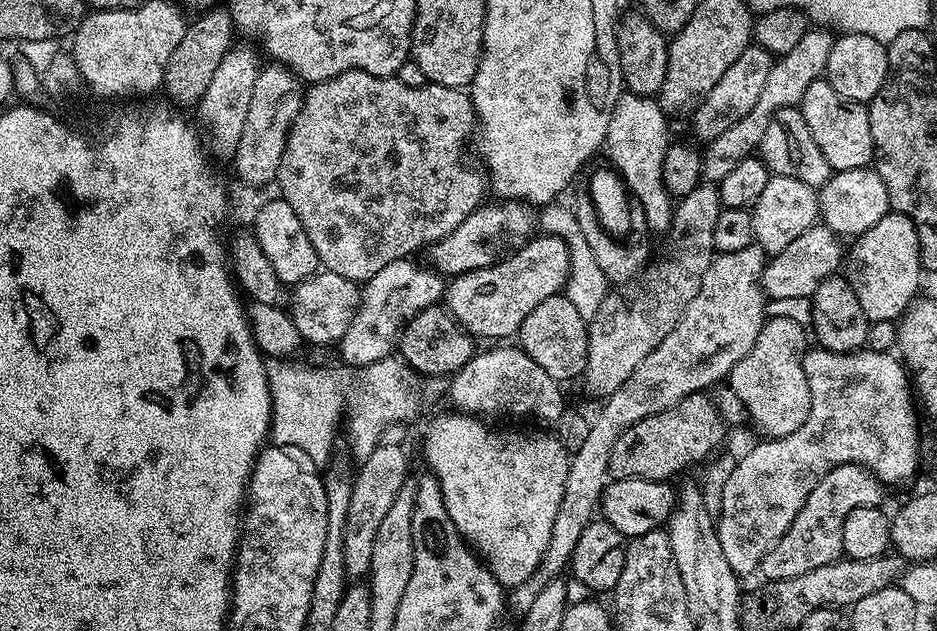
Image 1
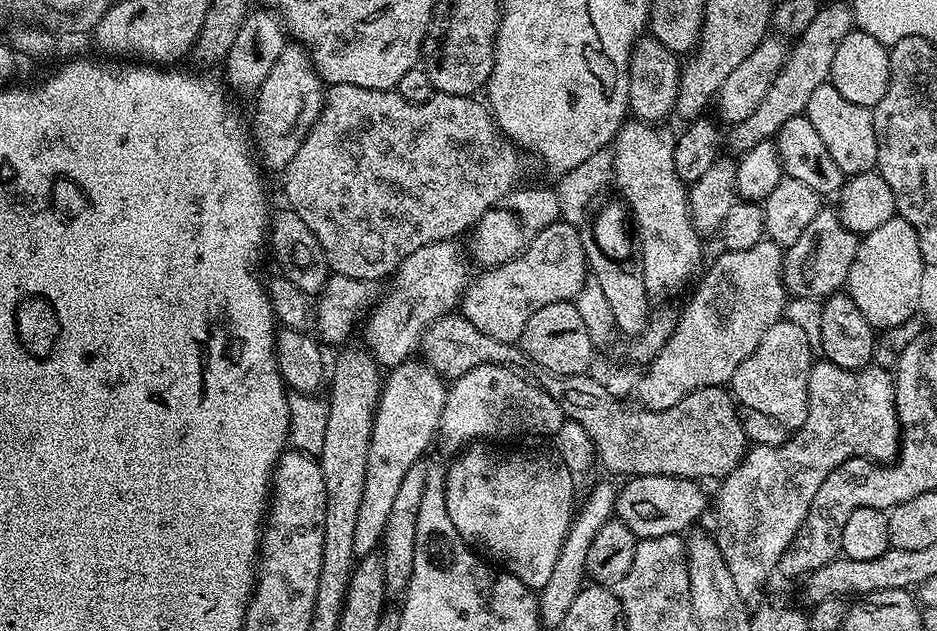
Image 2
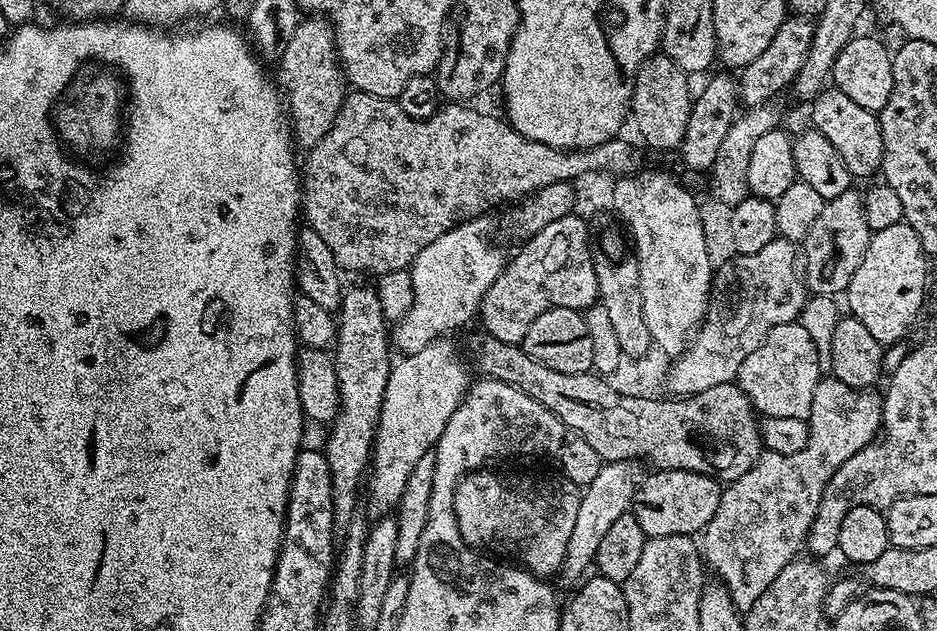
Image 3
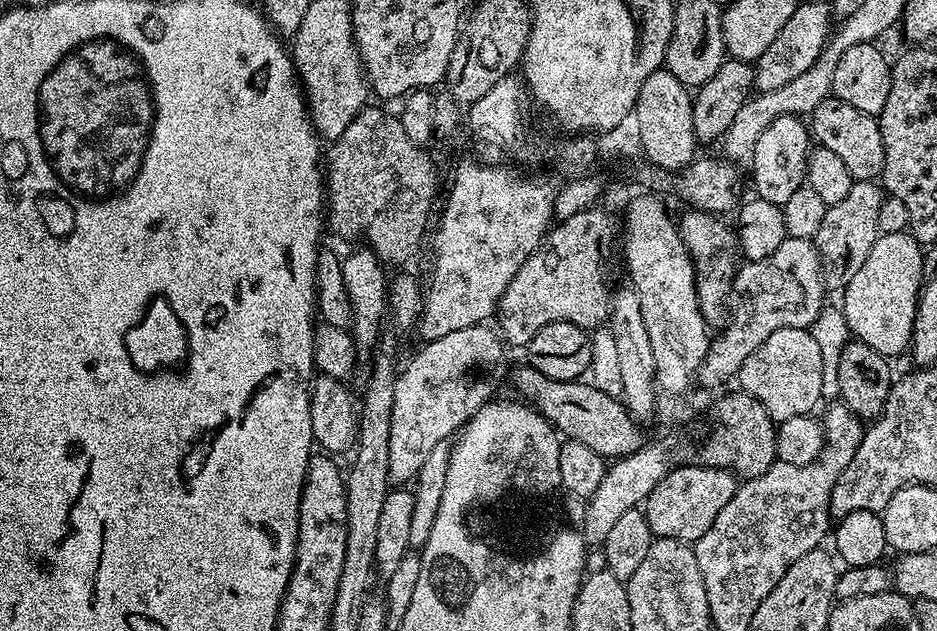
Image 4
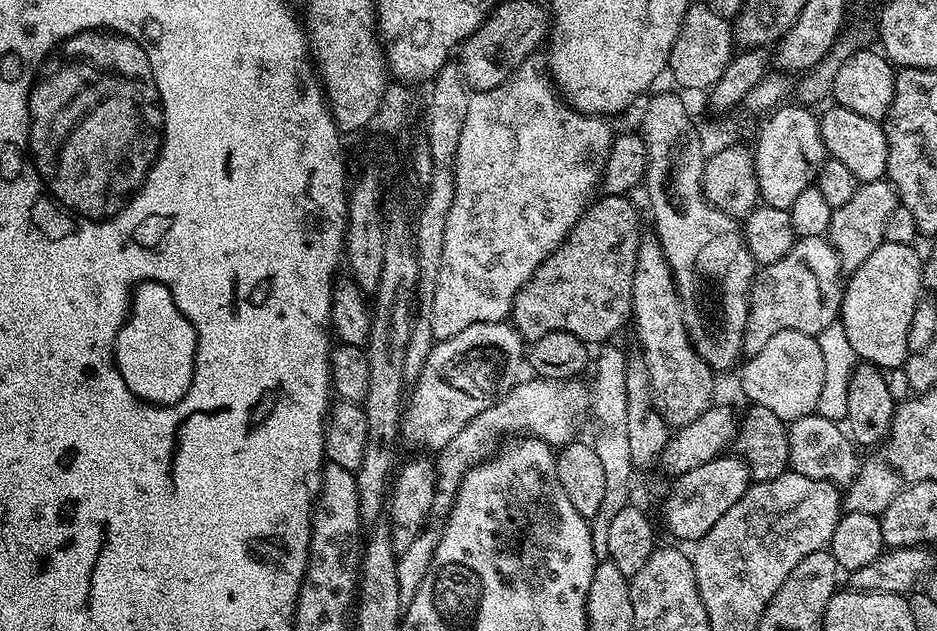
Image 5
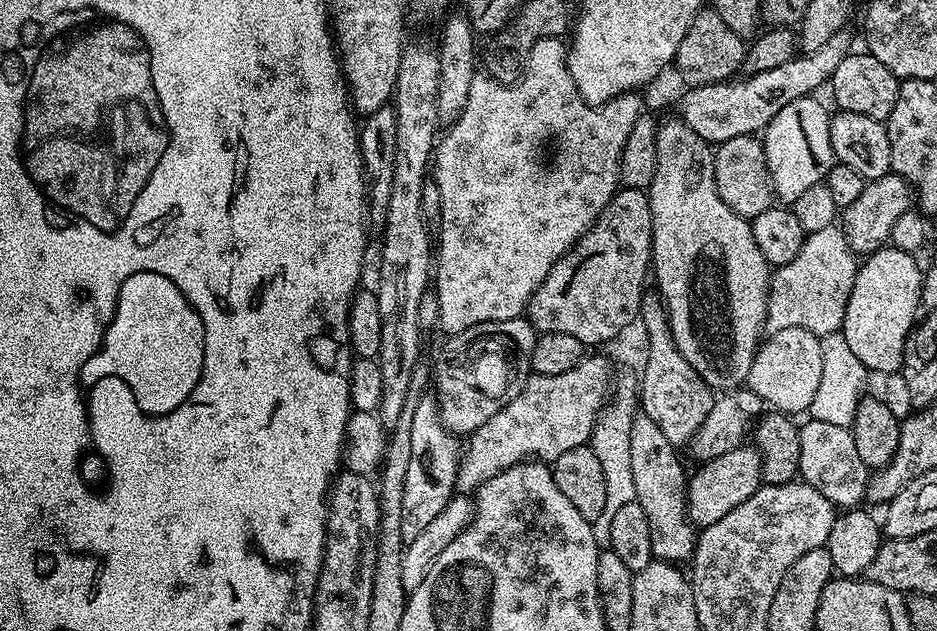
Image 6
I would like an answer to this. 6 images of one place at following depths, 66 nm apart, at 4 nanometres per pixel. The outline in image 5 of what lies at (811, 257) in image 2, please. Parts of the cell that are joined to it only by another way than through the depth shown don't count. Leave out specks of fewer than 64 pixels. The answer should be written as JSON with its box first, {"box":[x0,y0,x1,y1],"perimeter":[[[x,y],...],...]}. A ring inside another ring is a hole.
{"box":[826,179,897,273],"perimeter":[[[882,179],[860,184],[854,198],[850,198],[846,206],[838,206],[832,210],[826,238],[836,248],[840,267],[845,273],[858,270],[858,266],[862,266],[862,262],[866,262],[866,258],[870,258],[870,254],[874,254],[874,250],[878,250],[878,246],[884,243],[886,218],[894,214],[897,206],[896,187],[889,184],[887,179]]]}

